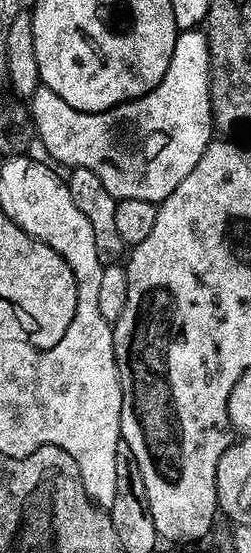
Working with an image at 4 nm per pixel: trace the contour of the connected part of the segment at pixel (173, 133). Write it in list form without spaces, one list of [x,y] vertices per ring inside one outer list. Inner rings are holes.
[[[204,29],[180,31],[175,40],[175,52],[171,56],[171,64],[167,64],[165,79],[153,90],[147,91],[141,98],[133,98],[123,102],[112,110],[100,110],[92,114],[86,110],[71,108],[71,104],[61,101],[59,92],[51,92],[51,88],[41,86],[28,99],[27,107],[33,119],[35,137],[43,140],[54,163],[62,162],[65,168],[78,166],[93,169],[100,174],[103,188],[111,192],[115,199],[147,200],[161,203],[171,196],[175,188],[199,164],[203,152],[209,146],[210,135],[214,133],[213,109],[209,99],[209,40]]]

